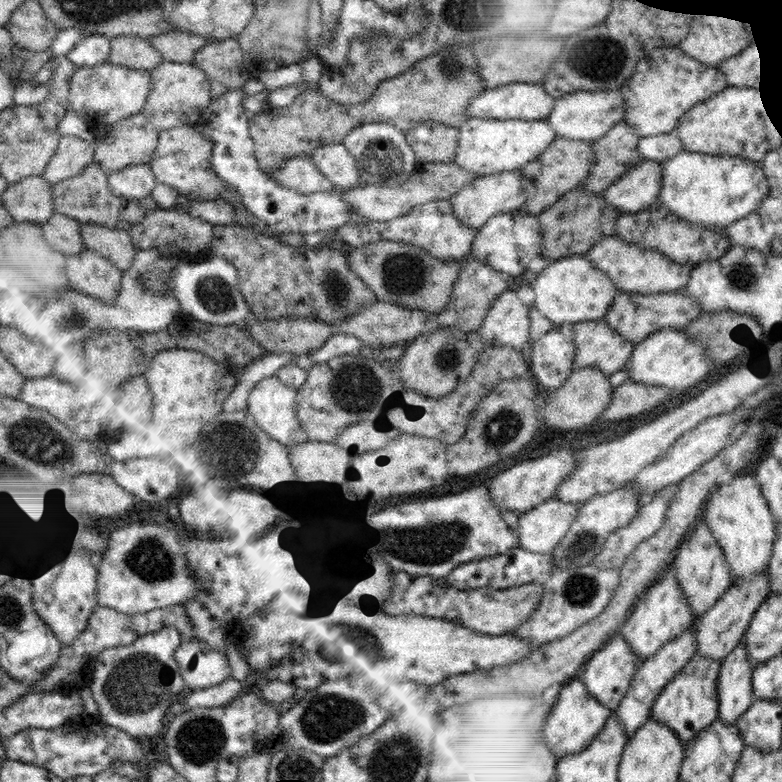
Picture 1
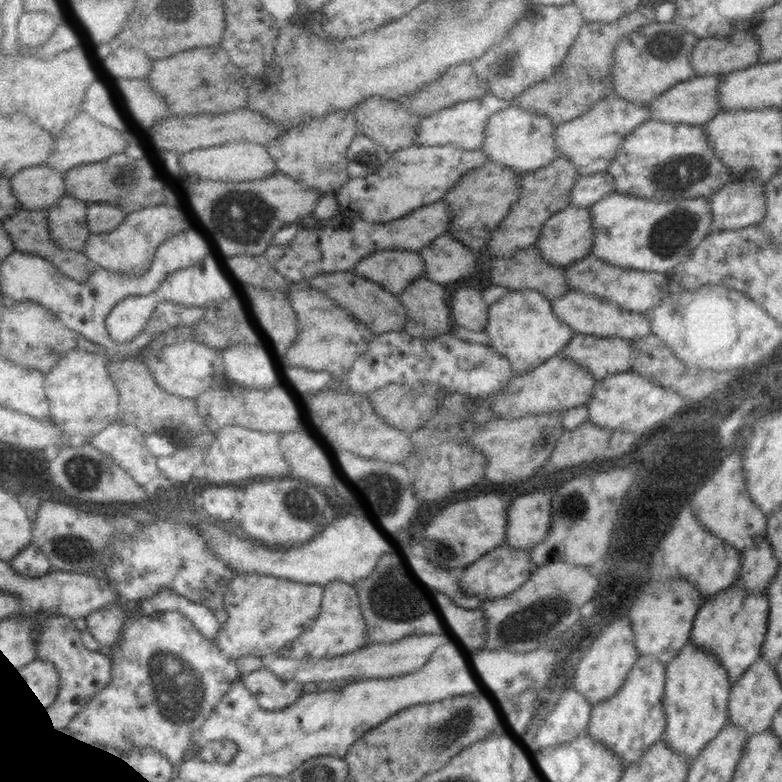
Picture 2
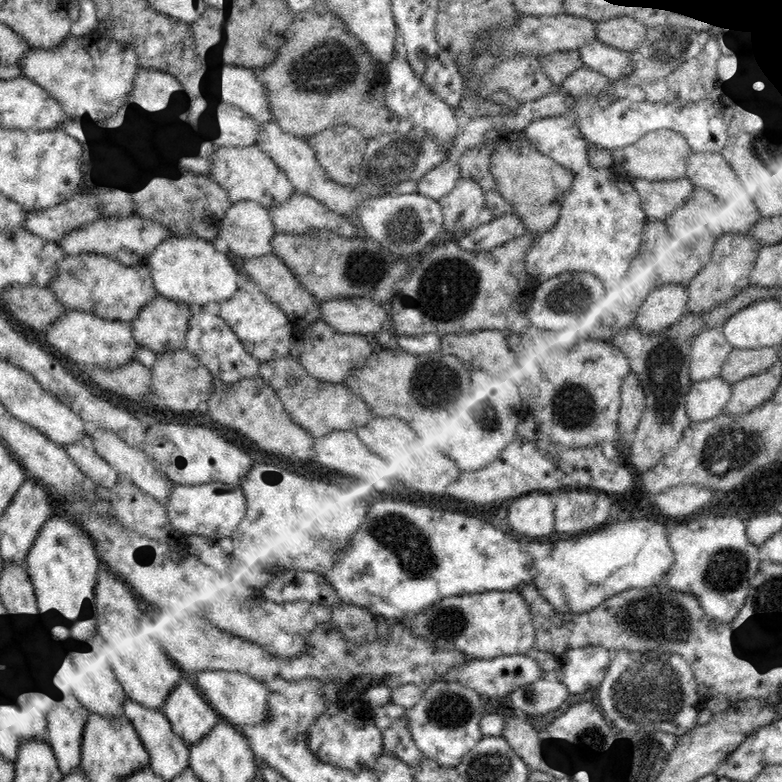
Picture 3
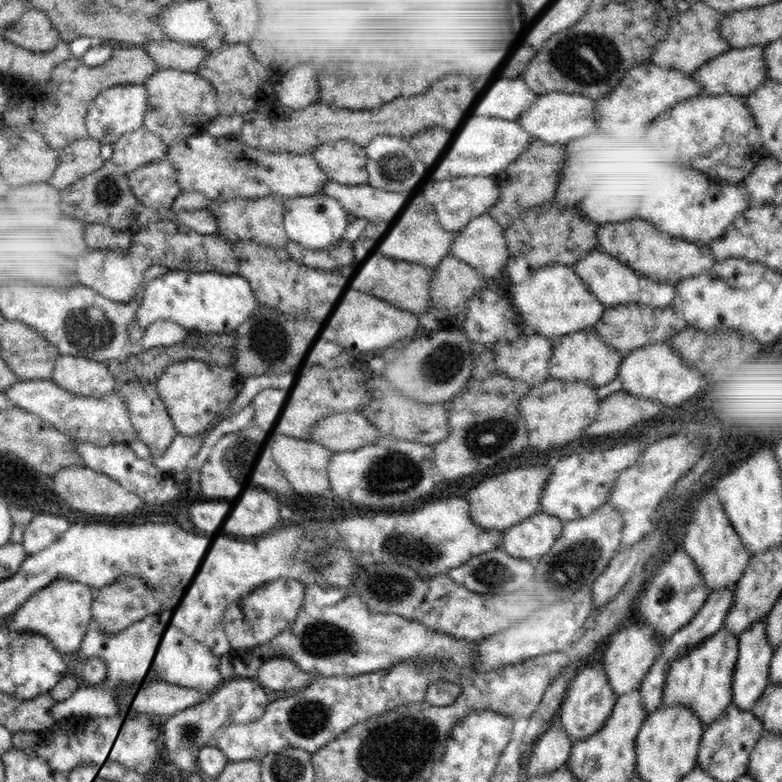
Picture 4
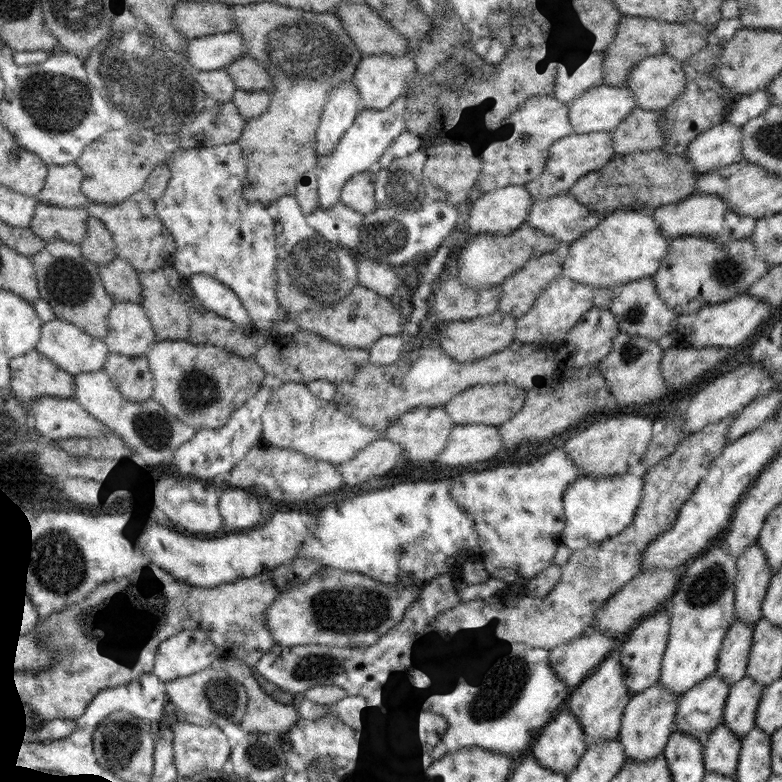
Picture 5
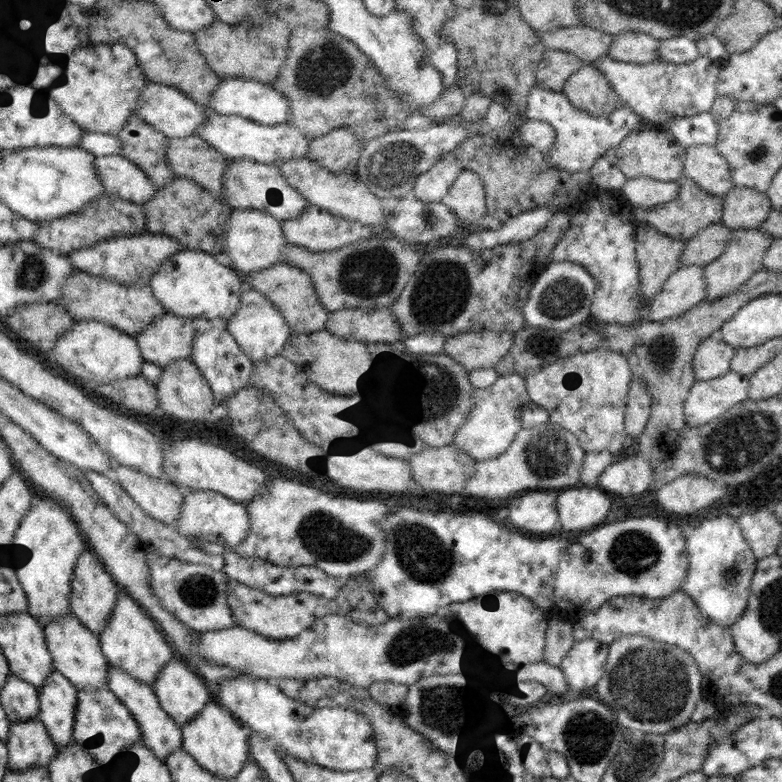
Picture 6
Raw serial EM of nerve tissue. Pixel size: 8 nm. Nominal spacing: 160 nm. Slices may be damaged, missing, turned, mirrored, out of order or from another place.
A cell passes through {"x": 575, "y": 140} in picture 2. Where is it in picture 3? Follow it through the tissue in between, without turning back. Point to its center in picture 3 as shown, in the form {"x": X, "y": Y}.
{"x": 89, "y": 80}

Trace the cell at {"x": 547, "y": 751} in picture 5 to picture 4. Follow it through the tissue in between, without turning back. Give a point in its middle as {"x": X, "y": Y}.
{"x": 631, "y": 653}

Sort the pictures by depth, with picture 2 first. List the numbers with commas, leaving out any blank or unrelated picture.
2, 4, 1, 6, 3, 5

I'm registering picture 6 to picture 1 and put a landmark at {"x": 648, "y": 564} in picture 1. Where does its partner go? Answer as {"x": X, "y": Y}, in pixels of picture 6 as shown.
{"x": 129, "y": 568}

